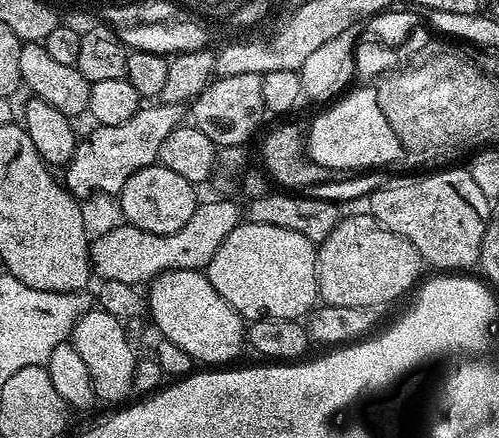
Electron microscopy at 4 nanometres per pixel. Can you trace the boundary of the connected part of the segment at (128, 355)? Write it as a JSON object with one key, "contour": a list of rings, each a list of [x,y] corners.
{"contour":[[[91,309],[80,317],[80,321],[76,321],[74,331],[68,340],[76,349],[76,353],[80,353],[84,365],[88,365],[88,373],[94,382],[95,396],[101,402],[103,399],[106,403],[121,404],[129,400],[129,395],[134,391],[132,373],[136,354],[134,355],[134,347],[122,327],[125,327],[123,320],[101,309]]]}

